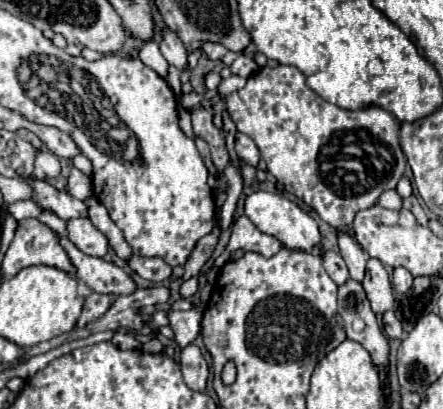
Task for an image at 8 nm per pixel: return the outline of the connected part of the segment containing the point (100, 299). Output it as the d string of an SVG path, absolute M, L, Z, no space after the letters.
M90 294L86 298L86 302L84 302L84 310L82 310L82 316L78 320L78 326L84 326L88 322L88 318L90 318L90 322L100 318L110 306L112 306L110 296L106 296L106 294Z

